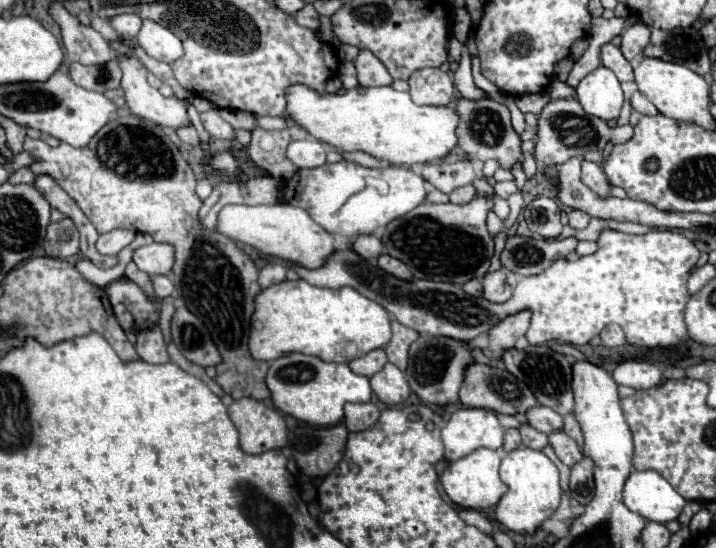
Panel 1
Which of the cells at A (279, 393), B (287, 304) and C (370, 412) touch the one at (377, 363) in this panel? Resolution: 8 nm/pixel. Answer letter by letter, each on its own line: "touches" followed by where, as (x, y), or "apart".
A: touches (358, 373)
B: touches (364, 354)
C: apart

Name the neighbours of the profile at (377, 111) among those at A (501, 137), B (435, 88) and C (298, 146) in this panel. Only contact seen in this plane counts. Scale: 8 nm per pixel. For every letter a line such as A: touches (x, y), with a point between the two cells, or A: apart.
A: touches (457, 125)
B: touches (424, 104)
C: touches (319, 141)

